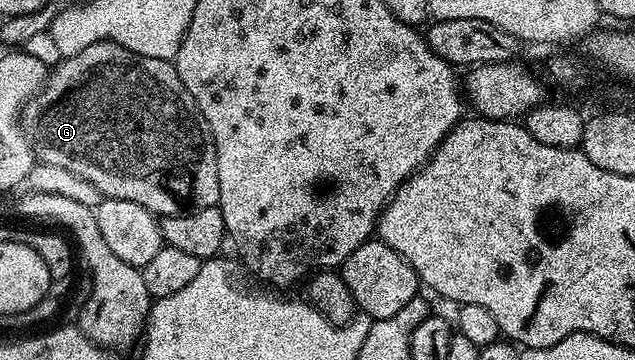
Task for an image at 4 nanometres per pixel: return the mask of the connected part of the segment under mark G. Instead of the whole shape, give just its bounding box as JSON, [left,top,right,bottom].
[21,40,219,217]

